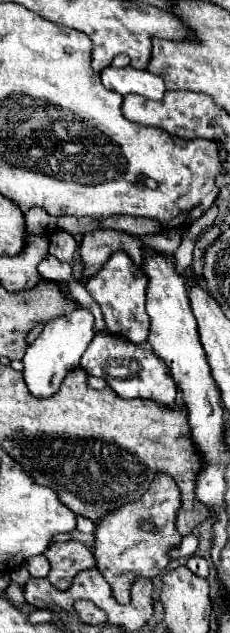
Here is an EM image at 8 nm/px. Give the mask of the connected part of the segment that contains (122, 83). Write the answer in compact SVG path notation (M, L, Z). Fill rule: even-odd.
M108 66L100 72L104 88L118 92L122 96L126 94L140 94L144 98L160 102L164 98L164 80L148 70L136 70L132 66L128 68L114 68Z

